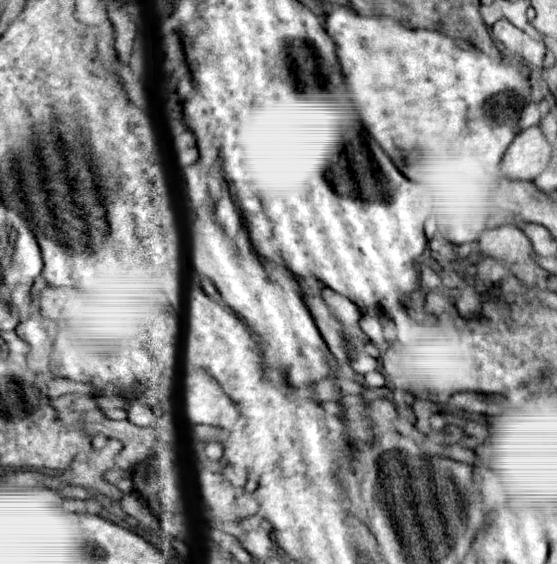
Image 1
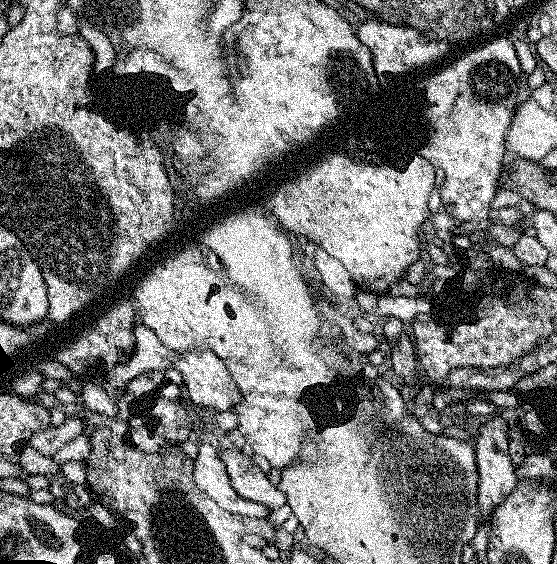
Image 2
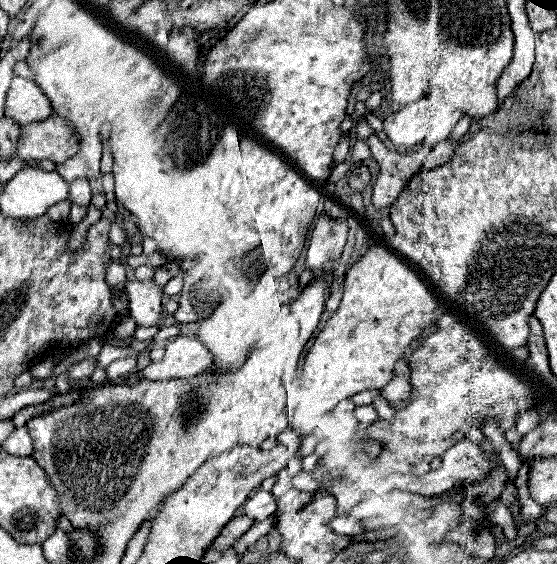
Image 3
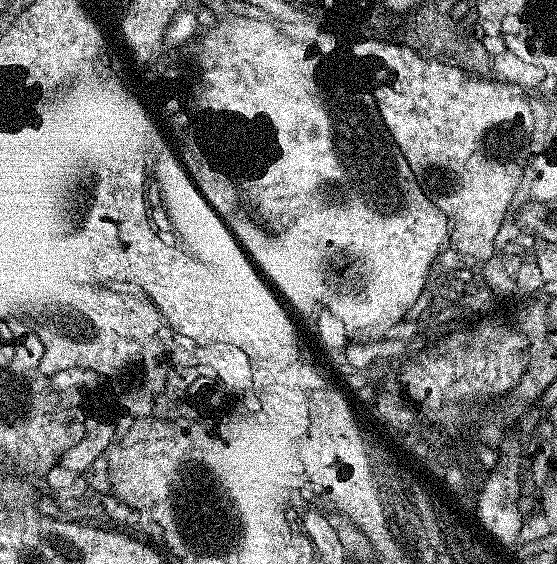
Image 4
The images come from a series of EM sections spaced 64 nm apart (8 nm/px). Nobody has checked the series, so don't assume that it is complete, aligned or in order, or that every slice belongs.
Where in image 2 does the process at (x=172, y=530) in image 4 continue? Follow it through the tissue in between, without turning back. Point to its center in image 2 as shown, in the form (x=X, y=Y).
(x=194, y=548)

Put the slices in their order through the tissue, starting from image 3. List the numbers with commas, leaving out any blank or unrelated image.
3, 1, 2, 4

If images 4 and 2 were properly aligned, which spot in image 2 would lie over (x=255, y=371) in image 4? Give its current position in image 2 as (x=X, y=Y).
(x=227, y=378)

